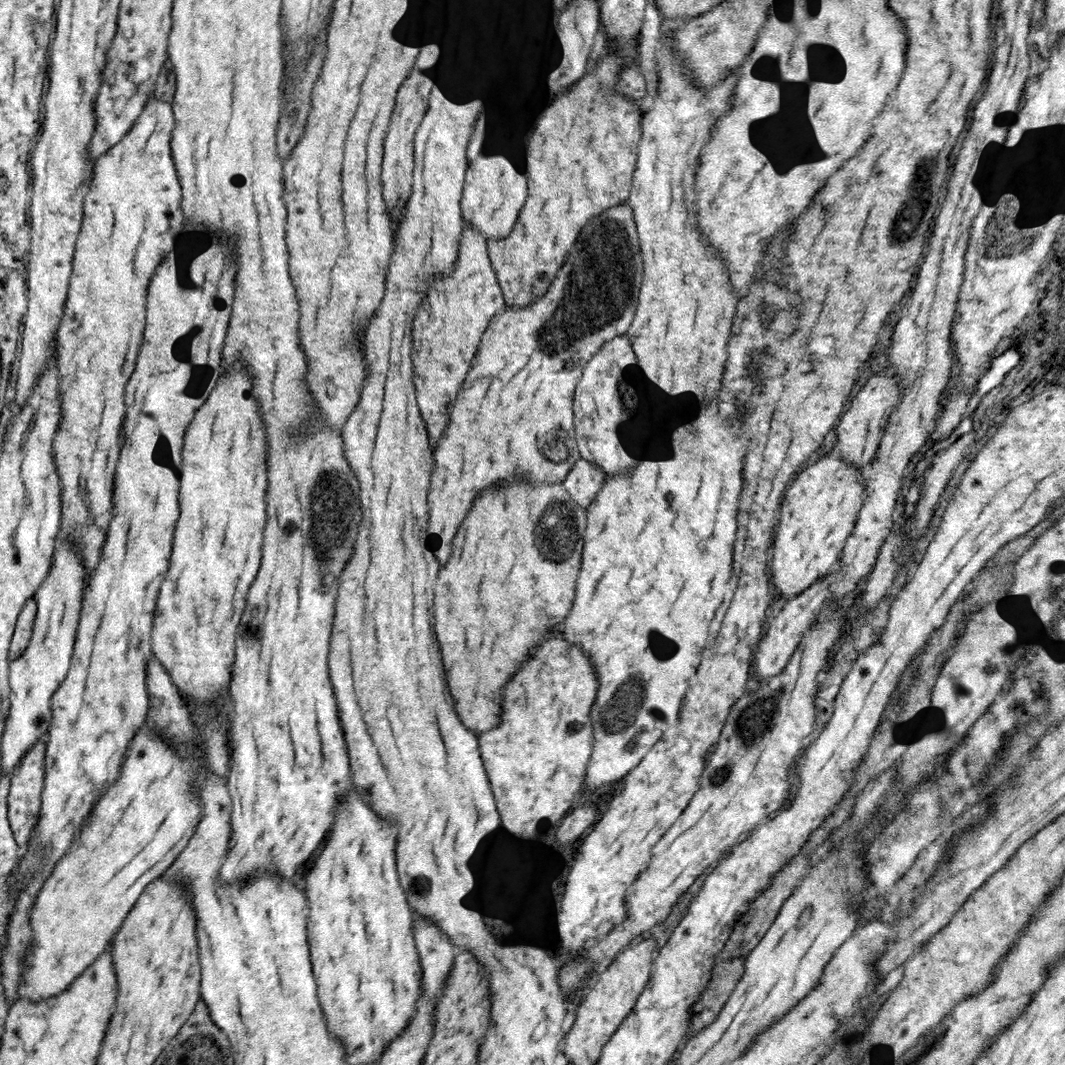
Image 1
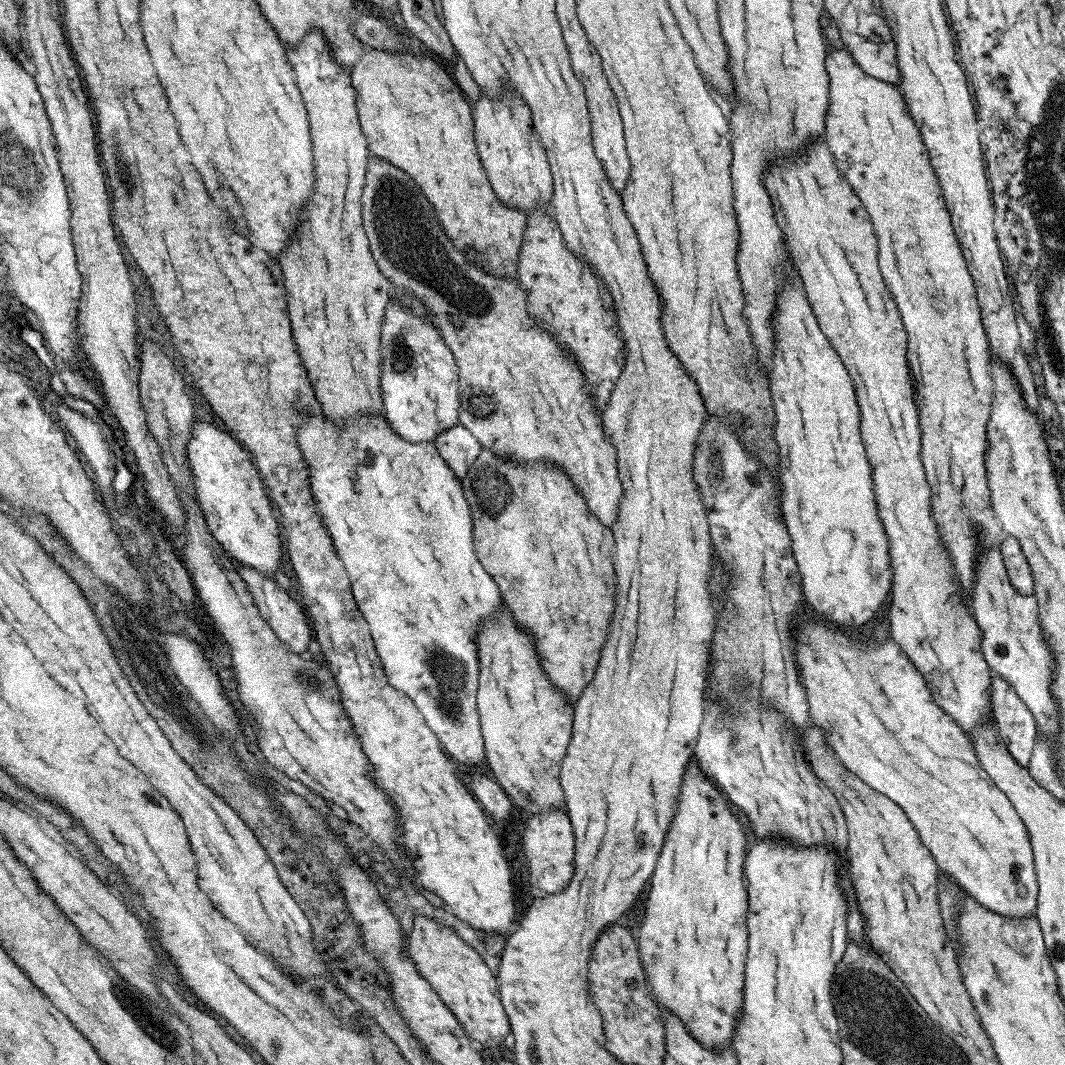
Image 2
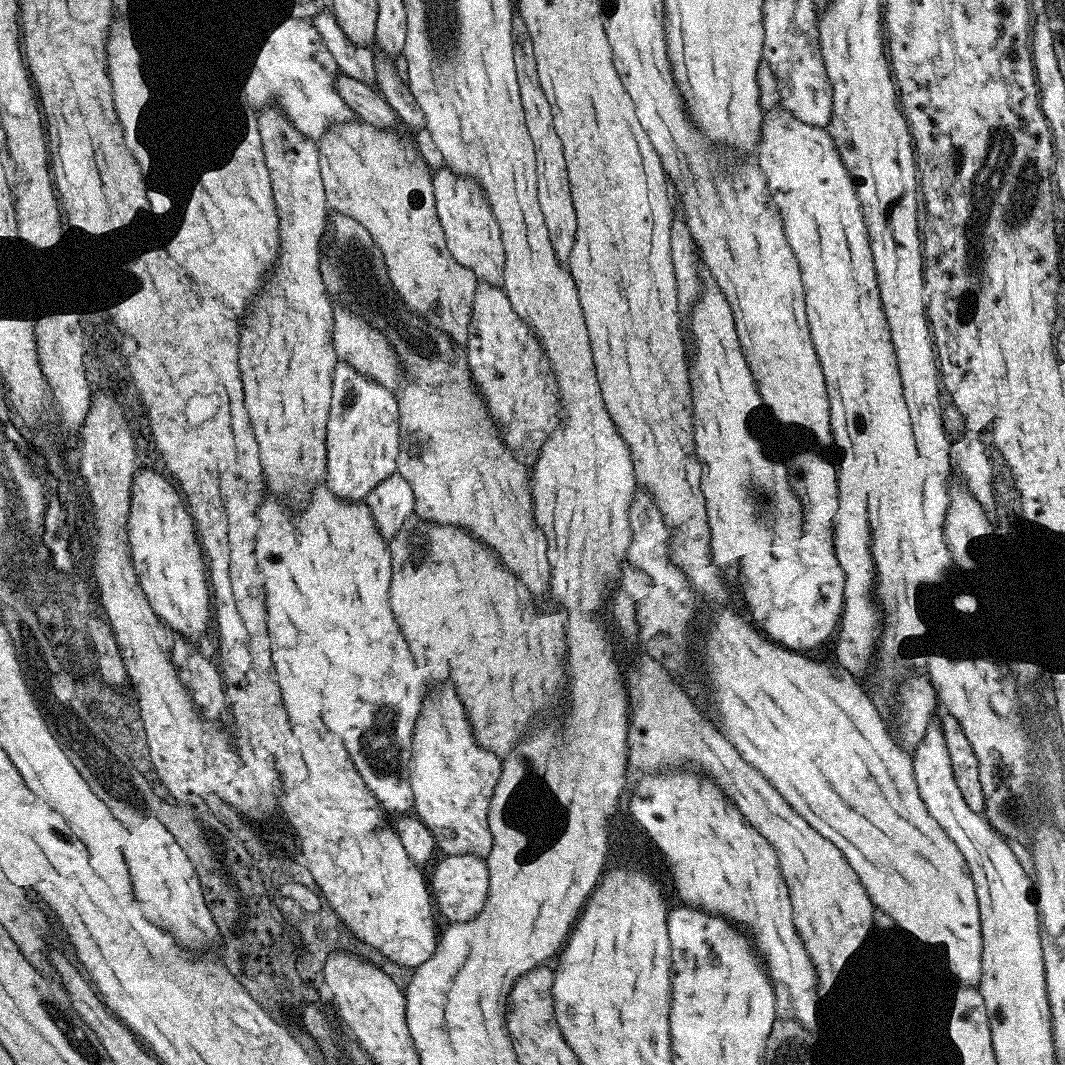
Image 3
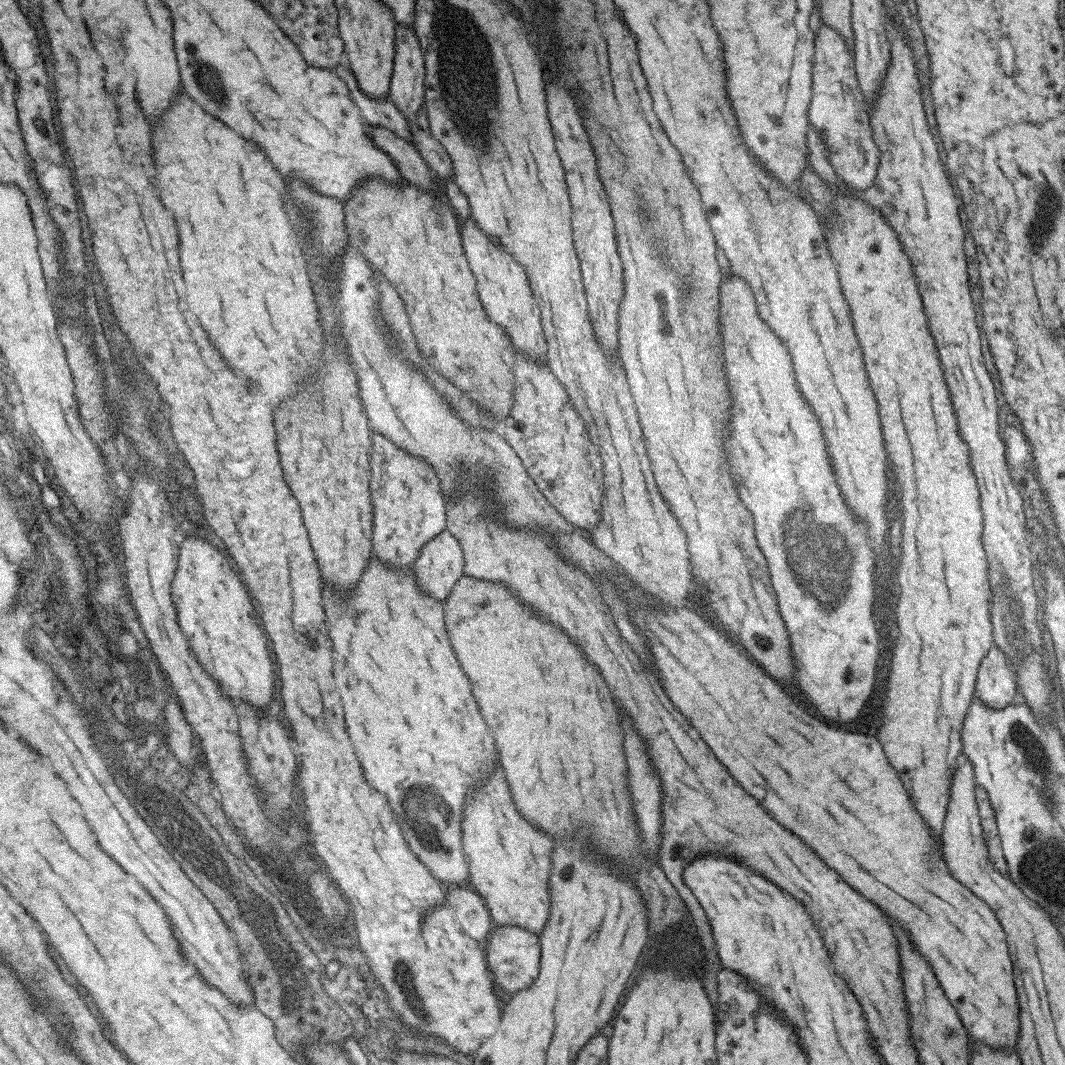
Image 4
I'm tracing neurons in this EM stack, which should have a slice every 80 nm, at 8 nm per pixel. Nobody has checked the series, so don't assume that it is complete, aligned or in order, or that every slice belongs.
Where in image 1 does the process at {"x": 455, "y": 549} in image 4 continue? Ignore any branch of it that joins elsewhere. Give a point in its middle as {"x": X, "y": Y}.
{"x": 586, "y": 479}

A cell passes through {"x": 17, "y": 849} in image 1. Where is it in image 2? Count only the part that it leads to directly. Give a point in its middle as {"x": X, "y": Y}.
{"x": 1040, "y": 768}

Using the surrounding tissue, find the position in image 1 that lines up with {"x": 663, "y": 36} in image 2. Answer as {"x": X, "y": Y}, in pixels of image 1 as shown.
{"x": 331, "y": 75}

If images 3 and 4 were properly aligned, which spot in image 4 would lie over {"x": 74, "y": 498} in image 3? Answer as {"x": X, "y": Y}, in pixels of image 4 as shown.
{"x": 118, "y": 556}

